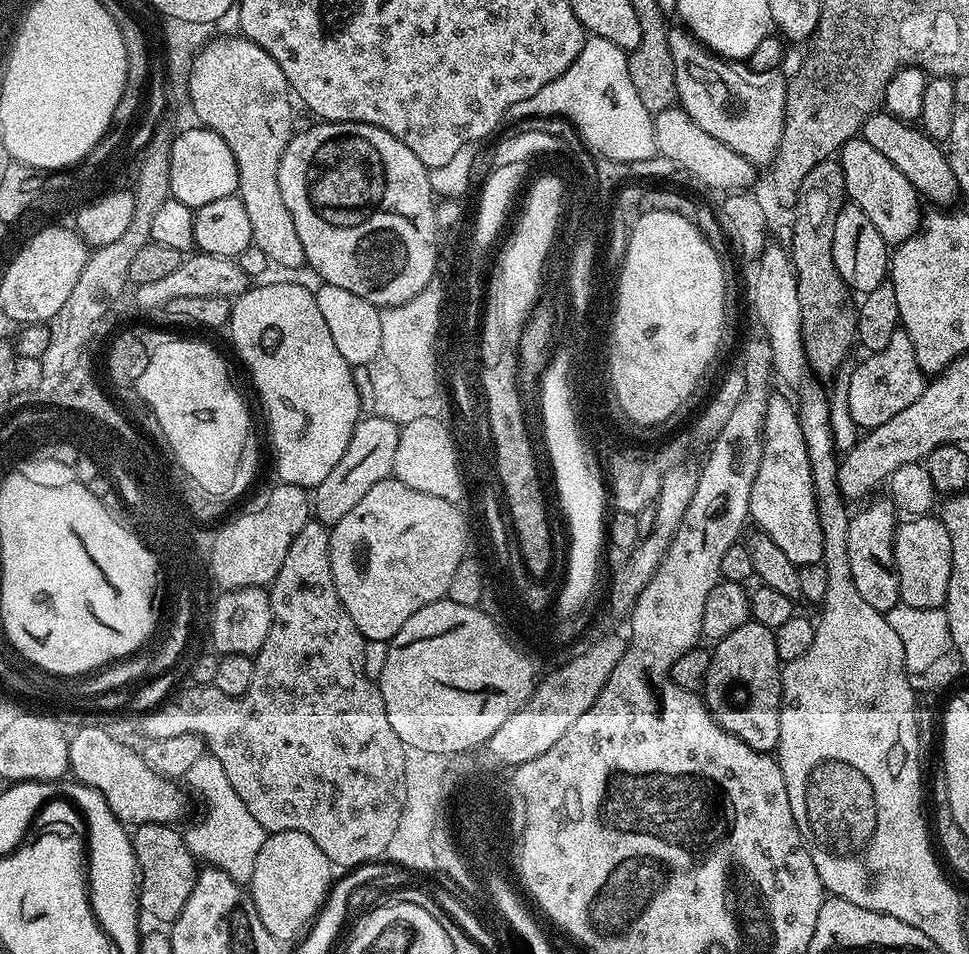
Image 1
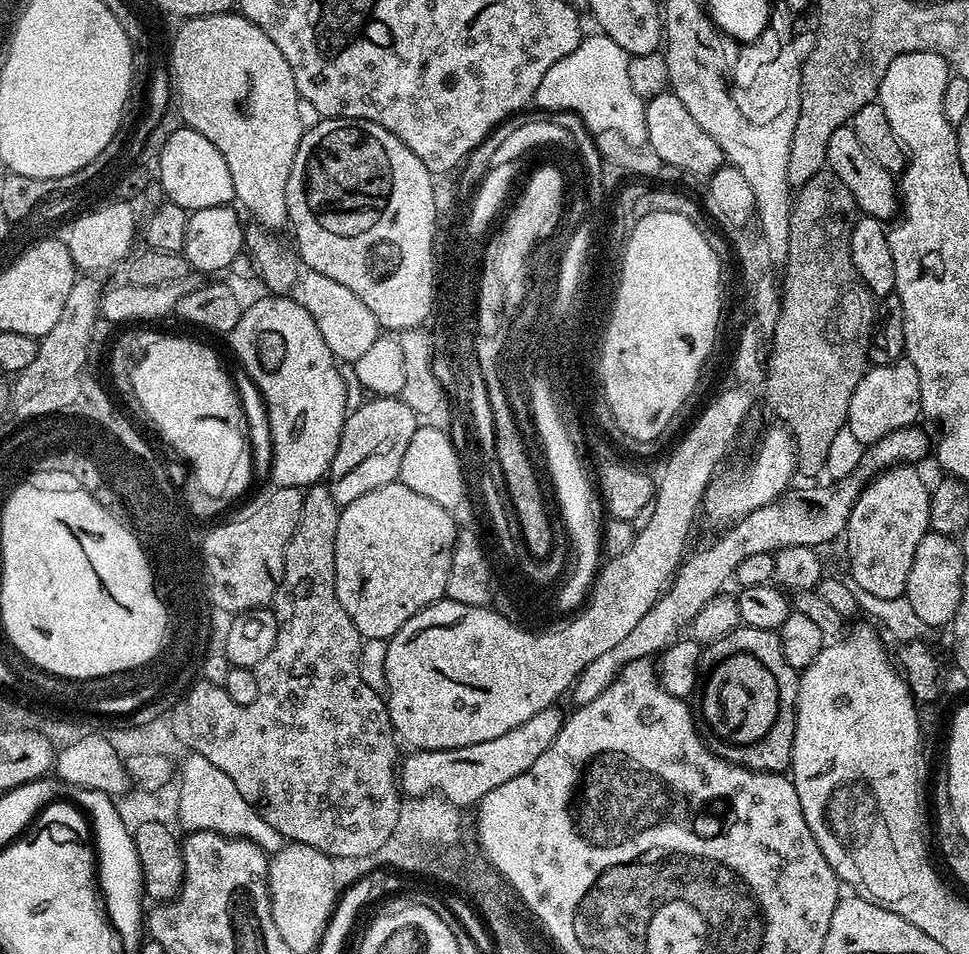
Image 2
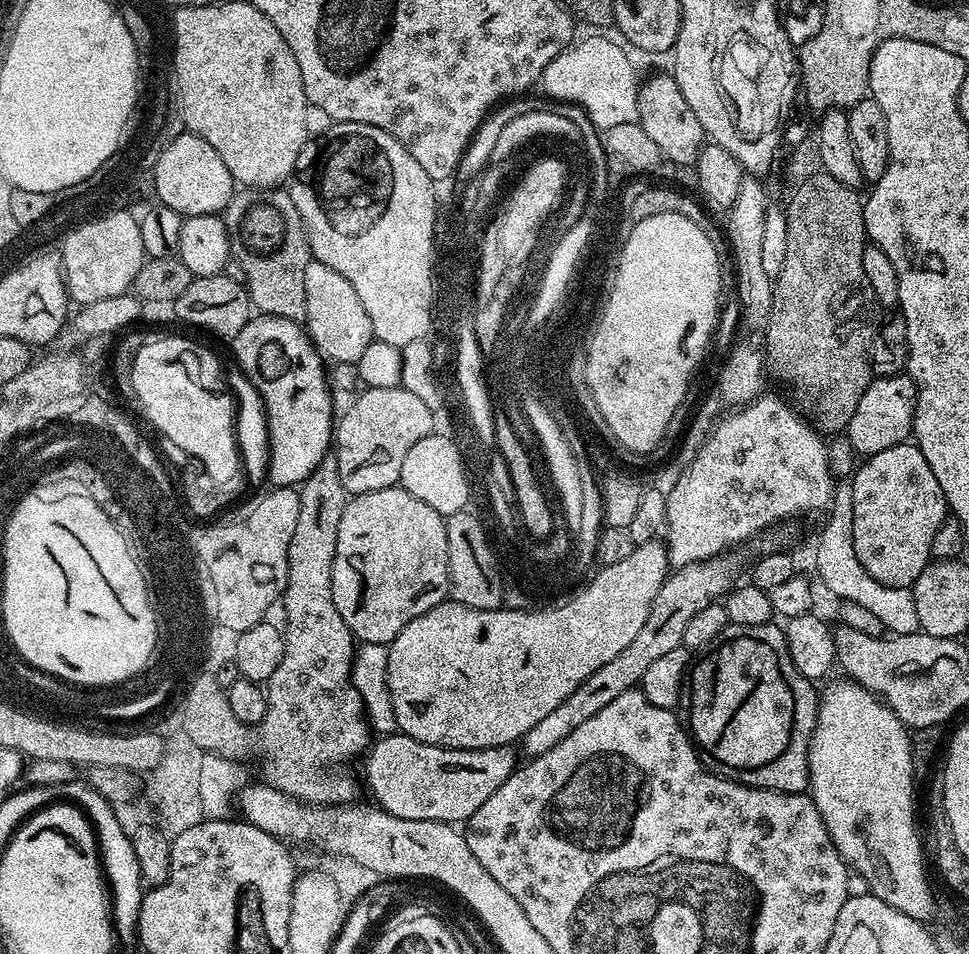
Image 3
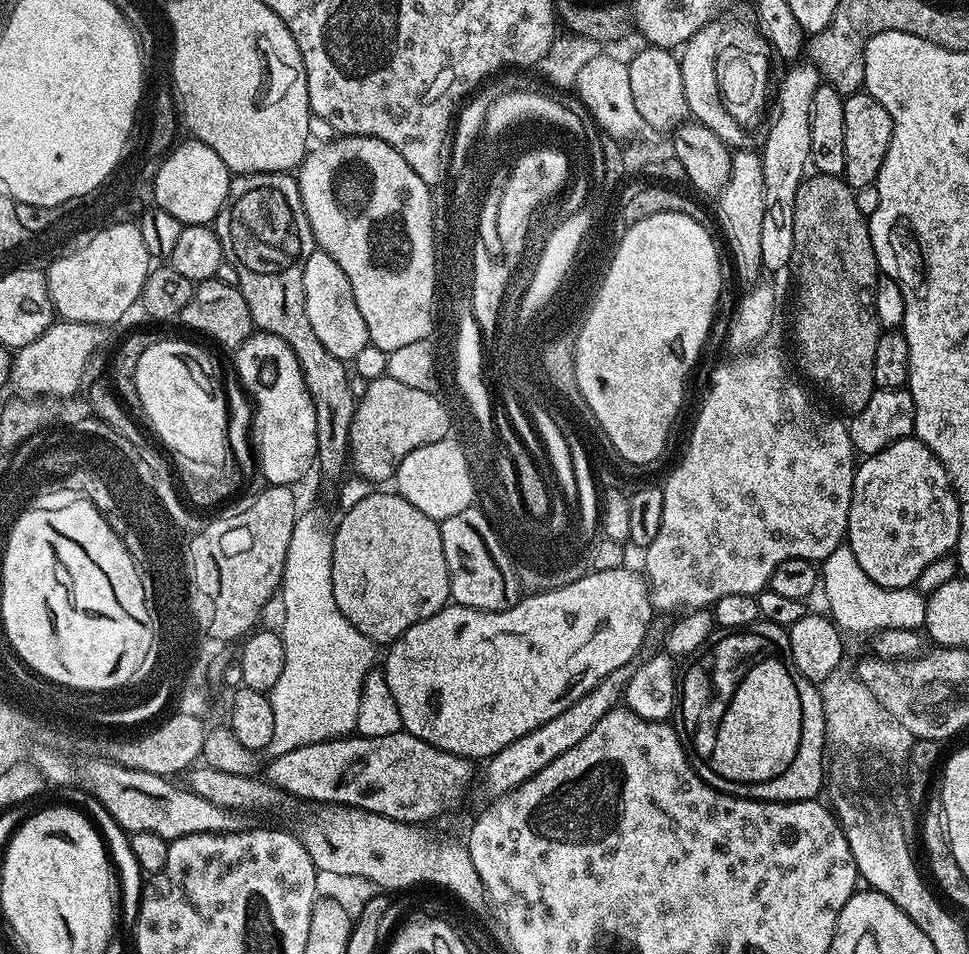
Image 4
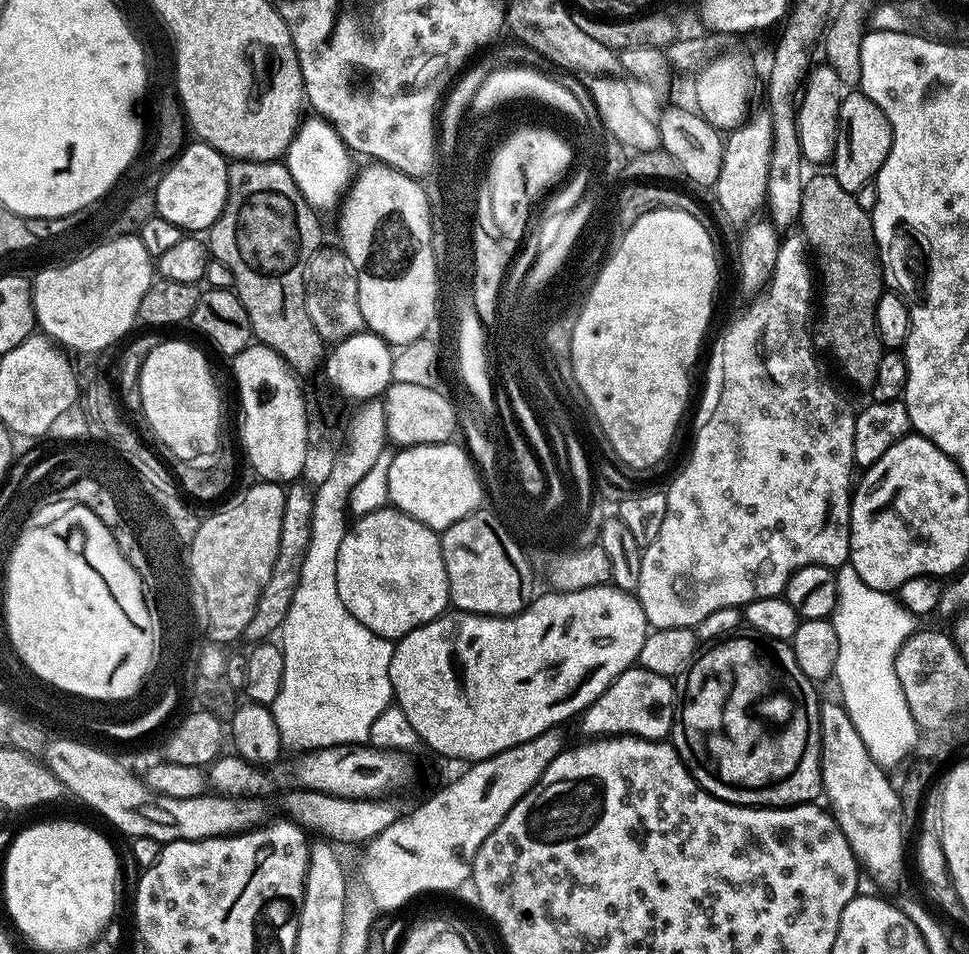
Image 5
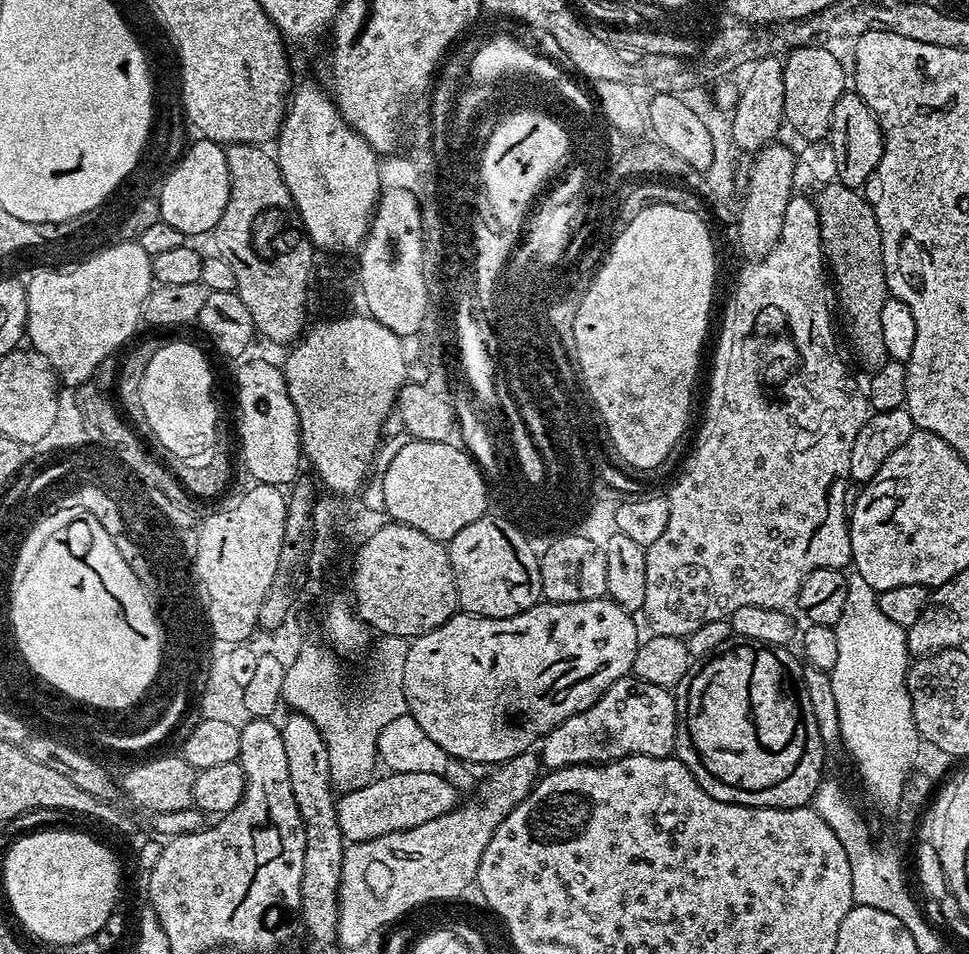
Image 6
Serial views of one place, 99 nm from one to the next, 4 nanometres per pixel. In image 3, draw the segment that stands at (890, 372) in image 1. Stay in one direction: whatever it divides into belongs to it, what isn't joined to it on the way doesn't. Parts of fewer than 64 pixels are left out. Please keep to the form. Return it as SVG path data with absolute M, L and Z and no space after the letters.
M876 376L866 386L858 402L858 410L854 410L854 418L850 418L846 429L847 443L857 453L864 452L868 456L890 450L890 446L903 444L912 436L915 409L916 384L911 376Z

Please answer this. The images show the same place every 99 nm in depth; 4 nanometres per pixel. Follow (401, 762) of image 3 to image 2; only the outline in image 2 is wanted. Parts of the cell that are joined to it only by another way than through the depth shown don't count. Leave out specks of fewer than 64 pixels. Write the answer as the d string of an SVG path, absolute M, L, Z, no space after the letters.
M553 706L542 710L538 714L534 714L534 718L530 718L530 722L526 722L522 726L514 726L514 730L506 730L506 734L502 734L498 738L490 738L490 742L478 742L474 746L462 746L437 752L409 751L407 753L409 756L405 760L403 757L398 768L398 784L403 795L409 798L427 796L432 793L461 810L467 809L467 804L479 805L483 796L490 794L490 790L498 790L498 786L502 786L502 782L510 782L510 778L518 778L518 774L530 770L530 766L534 766L534 761L546 751L546 746L550 746L550 742L554 742L562 723L562 715L560 716L558 709L559 707Z

